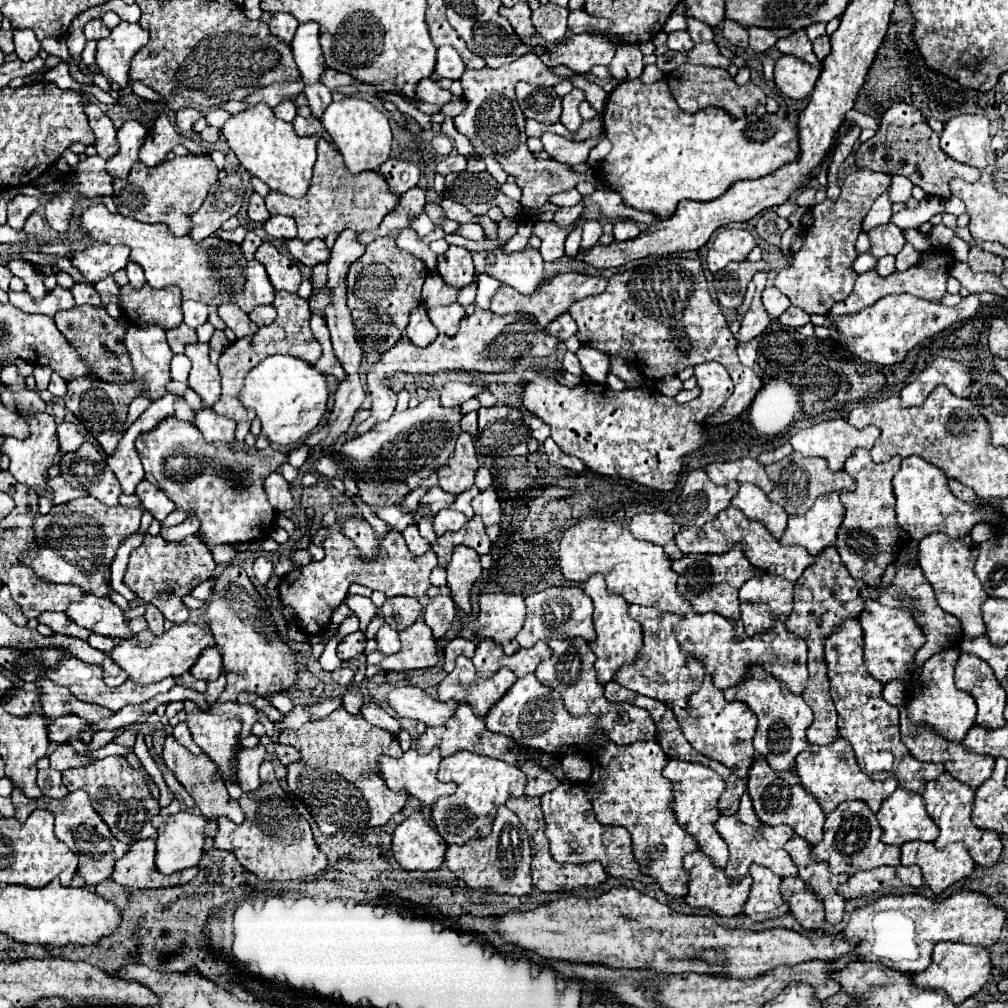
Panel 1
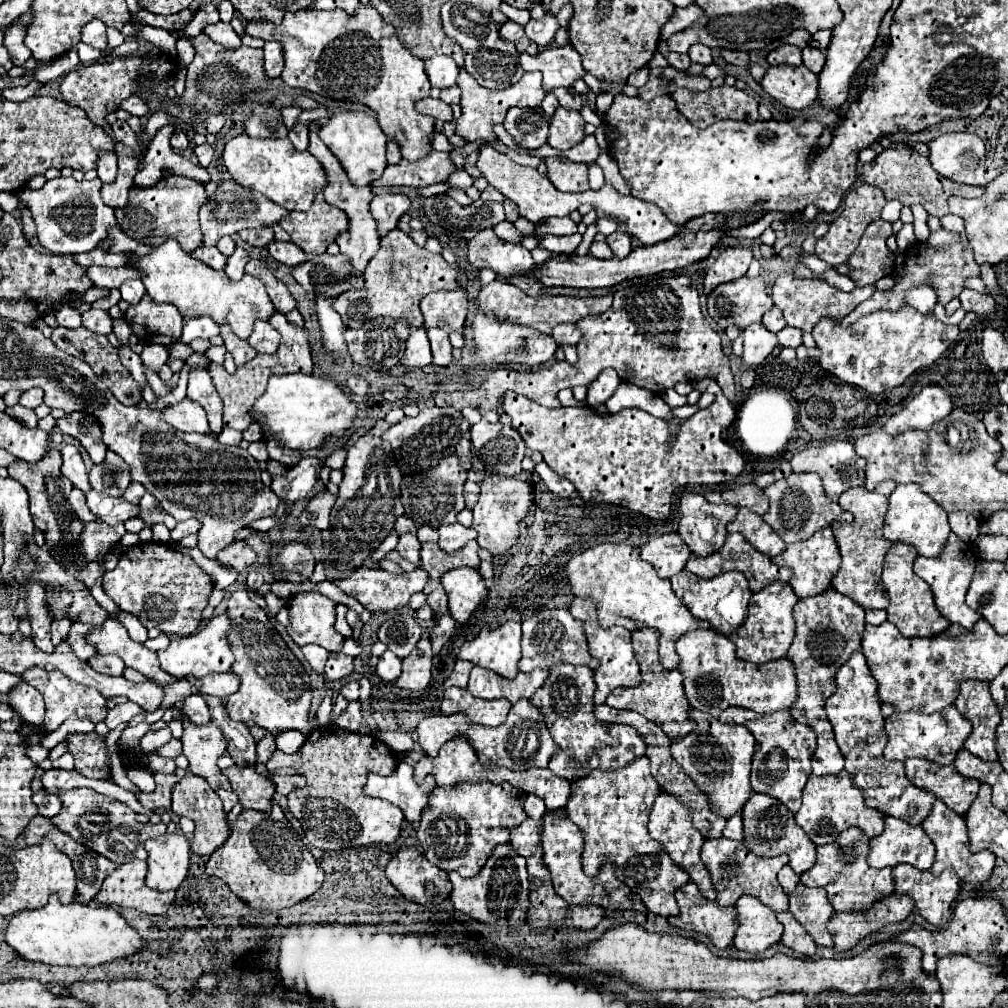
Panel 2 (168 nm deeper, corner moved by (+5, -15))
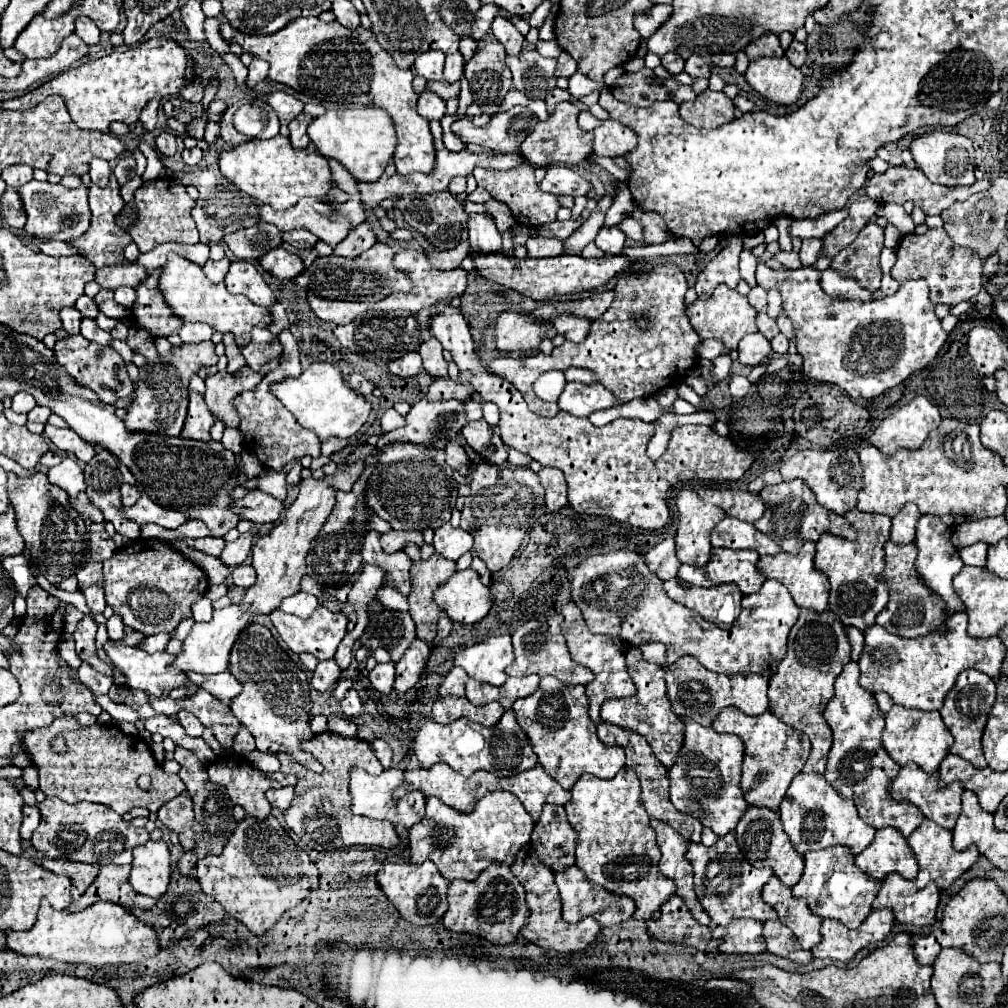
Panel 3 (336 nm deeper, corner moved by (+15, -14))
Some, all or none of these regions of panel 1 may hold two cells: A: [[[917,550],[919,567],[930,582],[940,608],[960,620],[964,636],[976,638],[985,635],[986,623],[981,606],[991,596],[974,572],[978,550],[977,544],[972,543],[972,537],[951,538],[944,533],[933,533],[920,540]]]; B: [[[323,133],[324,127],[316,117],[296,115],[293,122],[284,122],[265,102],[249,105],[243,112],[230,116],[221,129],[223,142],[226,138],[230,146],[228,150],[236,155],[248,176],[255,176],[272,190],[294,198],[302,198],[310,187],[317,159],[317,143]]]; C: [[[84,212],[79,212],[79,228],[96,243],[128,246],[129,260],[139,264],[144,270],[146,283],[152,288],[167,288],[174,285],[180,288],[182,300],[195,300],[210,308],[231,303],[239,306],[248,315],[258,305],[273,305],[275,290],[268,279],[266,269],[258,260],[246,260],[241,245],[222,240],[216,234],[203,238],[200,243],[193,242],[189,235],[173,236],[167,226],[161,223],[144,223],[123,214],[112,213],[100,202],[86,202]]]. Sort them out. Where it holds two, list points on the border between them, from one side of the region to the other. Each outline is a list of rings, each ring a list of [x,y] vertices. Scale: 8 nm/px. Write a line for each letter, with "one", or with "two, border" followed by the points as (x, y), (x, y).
A: one
B: two, border (291, 122), (293, 129), (301, 136), (317, 134), (321, 136)
C: one

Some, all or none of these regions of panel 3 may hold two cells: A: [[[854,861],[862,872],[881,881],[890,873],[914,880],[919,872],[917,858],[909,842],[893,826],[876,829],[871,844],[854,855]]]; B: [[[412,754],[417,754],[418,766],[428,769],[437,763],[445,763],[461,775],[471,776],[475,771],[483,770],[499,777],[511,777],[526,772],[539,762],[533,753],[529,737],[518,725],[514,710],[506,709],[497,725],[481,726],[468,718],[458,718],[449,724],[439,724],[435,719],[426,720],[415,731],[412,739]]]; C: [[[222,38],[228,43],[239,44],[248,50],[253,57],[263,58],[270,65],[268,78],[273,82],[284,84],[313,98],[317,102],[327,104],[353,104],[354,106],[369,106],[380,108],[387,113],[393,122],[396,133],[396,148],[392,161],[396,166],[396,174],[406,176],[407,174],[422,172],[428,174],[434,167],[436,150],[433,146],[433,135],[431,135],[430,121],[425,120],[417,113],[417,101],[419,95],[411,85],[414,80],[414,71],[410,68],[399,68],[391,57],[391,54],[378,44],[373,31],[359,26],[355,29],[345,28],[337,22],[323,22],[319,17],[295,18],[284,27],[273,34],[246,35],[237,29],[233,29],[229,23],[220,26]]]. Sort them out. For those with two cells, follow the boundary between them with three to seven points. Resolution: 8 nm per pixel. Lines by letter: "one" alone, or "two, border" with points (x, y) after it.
A: one
B: one
C: one

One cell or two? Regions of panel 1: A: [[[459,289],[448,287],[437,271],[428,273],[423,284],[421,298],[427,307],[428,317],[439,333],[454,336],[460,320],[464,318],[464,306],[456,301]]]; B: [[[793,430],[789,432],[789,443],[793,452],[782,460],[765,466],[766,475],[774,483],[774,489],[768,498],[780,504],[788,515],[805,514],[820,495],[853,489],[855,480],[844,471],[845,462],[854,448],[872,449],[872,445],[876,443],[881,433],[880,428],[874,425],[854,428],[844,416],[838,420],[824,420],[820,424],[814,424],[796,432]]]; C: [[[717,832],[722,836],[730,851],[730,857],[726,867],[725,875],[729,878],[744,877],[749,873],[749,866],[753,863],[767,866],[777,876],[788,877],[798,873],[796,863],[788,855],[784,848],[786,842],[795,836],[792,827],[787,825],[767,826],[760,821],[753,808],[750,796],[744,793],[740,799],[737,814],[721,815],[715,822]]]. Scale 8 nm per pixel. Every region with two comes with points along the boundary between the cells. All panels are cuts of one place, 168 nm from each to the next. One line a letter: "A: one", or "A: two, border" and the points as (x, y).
A: two, border (455, 301), (441, 305), (427, 308)
B: two, border (793, 451), (799, 451), (805, 456), (822, 457), (832, 470), (842, 469)
C: two, border (737, 814), (742, 821), (756, 828), (764, 825)

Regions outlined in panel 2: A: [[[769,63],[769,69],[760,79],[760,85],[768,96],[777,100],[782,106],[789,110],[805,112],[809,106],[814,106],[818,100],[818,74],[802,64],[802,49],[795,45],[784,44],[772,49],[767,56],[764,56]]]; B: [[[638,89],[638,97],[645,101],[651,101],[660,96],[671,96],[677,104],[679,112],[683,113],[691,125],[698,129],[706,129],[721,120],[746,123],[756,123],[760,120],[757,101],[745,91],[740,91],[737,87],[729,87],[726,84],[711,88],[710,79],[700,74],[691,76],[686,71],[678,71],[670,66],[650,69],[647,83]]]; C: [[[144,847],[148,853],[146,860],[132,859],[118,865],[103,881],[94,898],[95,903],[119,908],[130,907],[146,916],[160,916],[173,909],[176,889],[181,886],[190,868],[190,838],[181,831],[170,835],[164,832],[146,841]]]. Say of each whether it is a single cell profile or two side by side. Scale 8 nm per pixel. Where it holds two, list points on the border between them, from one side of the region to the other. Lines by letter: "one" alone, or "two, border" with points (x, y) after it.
A: two, border (802, 64), (793, 66), (783, 63), (770, 66)
B: two, border (710, 88), (697, 91), (680, 87), (669, 95)
C: two, border (146, 860), (147, 868), (144, 883), (149, 888), (175, 891)

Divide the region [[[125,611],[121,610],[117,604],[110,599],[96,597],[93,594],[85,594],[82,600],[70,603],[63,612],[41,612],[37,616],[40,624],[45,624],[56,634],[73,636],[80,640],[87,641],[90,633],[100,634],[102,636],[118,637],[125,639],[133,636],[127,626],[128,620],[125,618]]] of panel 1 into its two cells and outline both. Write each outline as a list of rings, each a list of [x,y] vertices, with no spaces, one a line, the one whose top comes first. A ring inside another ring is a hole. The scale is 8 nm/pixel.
[[[85,594],[82,600],[70,603],[63,611],[73,624],[87,628],[91,633],[120,639],[133,636],[127,626],[125,611],[110,599]]]
[[[41,612],[37,616],[38,622],[40,624],[45,624],[56,634],[73,636],[75,638],[80,638],[80,640],[87,641],[87,638],[90,636],[91,631],[88,631],[87,628],[82,628],[73,624],[63,612]]]

